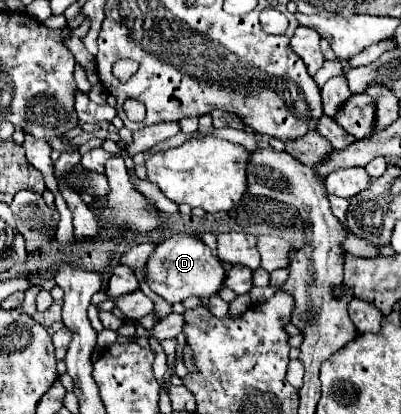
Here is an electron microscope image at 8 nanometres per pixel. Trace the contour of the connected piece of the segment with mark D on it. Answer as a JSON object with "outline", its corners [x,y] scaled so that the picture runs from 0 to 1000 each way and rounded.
{"outline":[[[434,568],[404,582],[364,640],[364,674],[374,698],[419,732],[449,732],[454,722],[479,713],[499,722],[534,713],[554,693],[559,659],[559,645],[529,616],[524,597],[484,568]]]}

